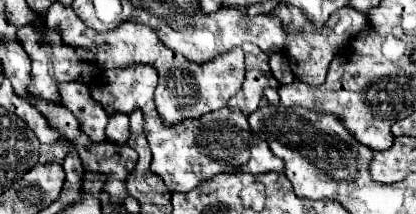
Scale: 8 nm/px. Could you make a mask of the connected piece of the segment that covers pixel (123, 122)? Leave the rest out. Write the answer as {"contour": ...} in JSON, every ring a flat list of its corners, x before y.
{"contour":[[115,113,107,123,107,141,127,143,129,139,129,117,125,113]]}

